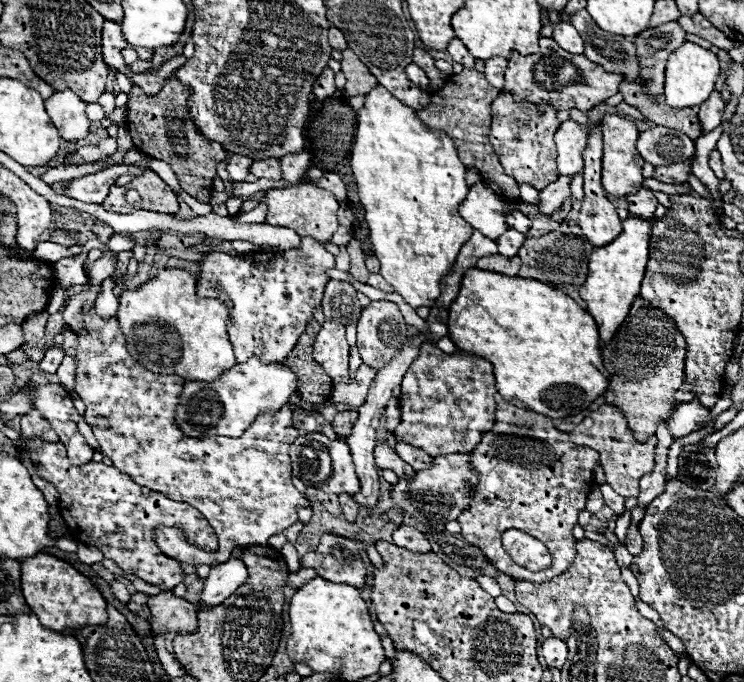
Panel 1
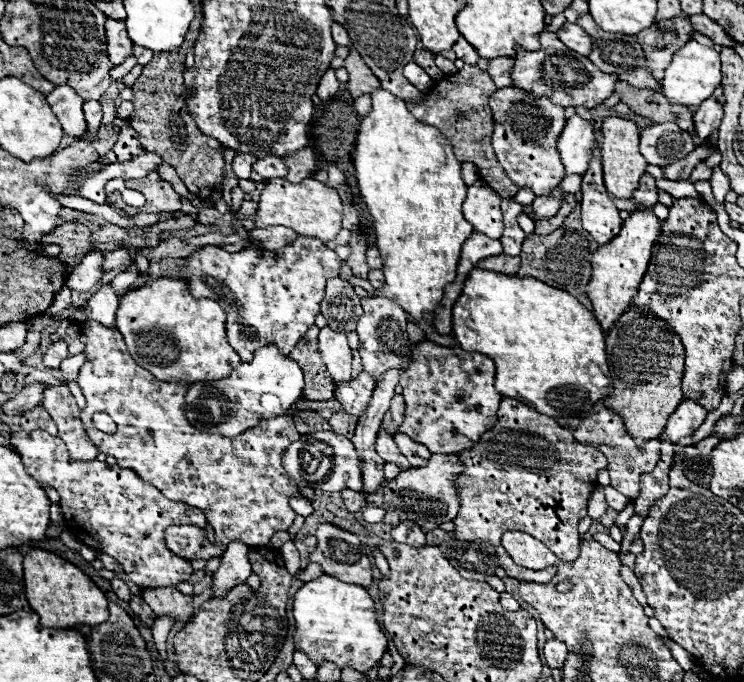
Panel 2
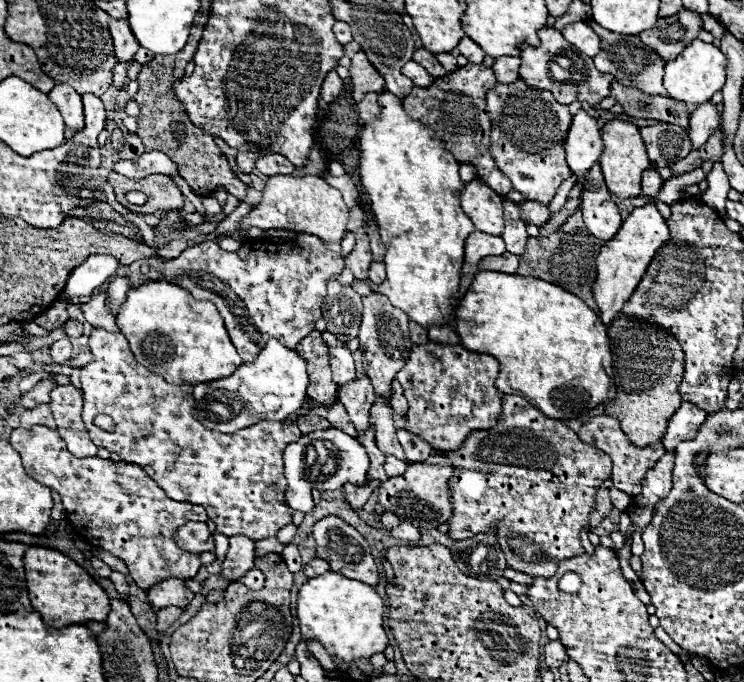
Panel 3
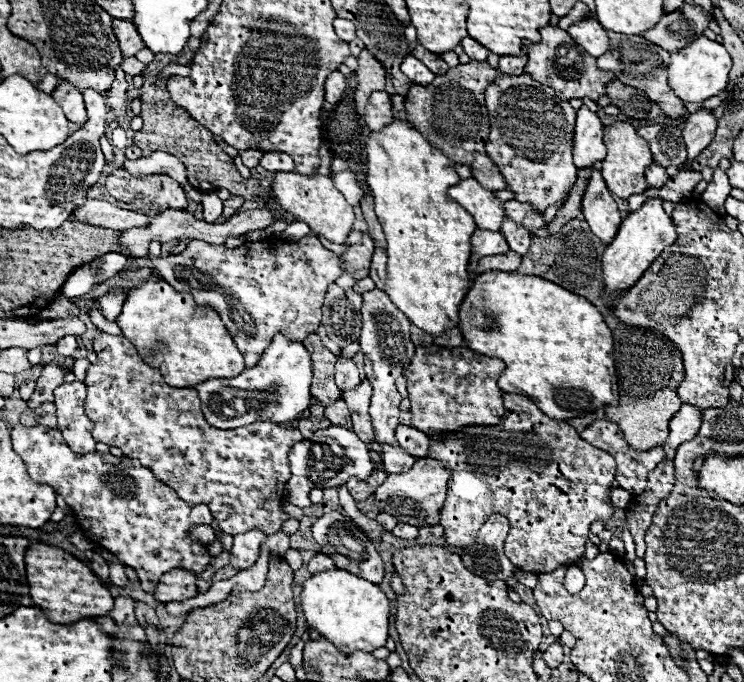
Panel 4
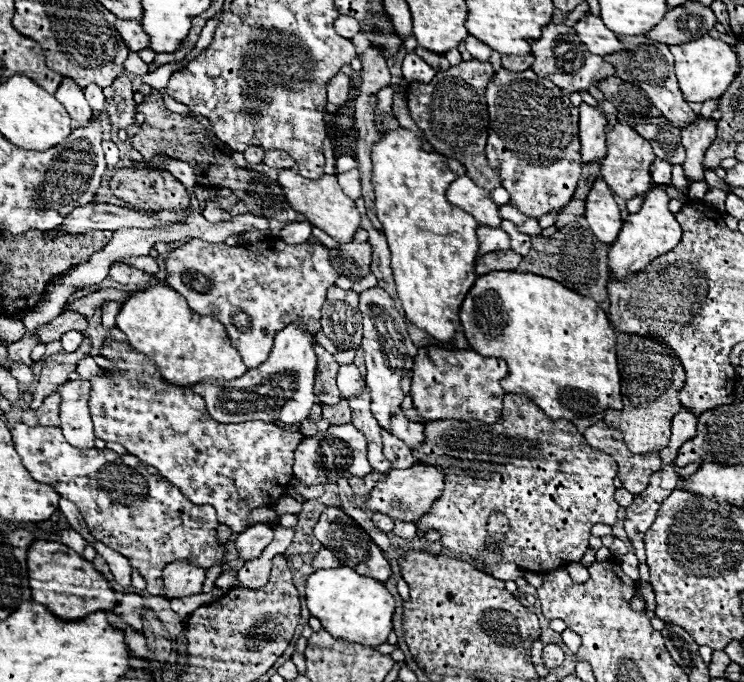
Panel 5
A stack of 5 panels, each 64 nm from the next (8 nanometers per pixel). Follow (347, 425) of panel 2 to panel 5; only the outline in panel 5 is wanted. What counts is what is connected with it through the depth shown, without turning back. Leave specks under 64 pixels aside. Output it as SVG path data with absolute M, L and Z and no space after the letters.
M340 400L338 404L334 406L324 406L324 412L322 412L322 418L328 420L330 424L346 424L350 422L350 408L346 400Z

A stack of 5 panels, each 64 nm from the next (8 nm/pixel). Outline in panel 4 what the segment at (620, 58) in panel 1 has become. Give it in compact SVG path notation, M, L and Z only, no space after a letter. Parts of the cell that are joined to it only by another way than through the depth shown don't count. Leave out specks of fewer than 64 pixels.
M608 32L610 40L612 40L612 50L602 54L598 58L598 66L602 70L610 70L614 72L624 84L634 86L638 90L644 90L650 100L656 102L656 106L670 118L670 120L678 120L678 118L688 118L688 108L684 106L684 102L680 98L676 98L674 90L668 84L668 64L670 64L670 52L662 50L660 46L648 42L642 36L626 36L626 34L616 34L616 32Z

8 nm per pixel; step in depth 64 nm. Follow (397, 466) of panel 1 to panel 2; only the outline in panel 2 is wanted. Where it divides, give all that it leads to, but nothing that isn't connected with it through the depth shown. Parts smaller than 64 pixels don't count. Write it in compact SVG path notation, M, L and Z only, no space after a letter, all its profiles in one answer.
M382 426L380 432L378 432L378 442L376 442L376 450L378 454L384 458L384 462L394 462L398 464L402 470L408 470L410 468L410 462L404 458L404 454L400 454L396 442L394 442L394 436Z

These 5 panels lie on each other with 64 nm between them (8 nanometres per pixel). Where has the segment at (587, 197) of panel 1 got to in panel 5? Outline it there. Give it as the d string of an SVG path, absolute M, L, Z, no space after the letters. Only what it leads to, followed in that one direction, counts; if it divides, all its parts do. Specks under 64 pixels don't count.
M596 178L596 184L586 198L586 220L594 236L604 244L612 244L622 230L620 208L612 190L602 178Z

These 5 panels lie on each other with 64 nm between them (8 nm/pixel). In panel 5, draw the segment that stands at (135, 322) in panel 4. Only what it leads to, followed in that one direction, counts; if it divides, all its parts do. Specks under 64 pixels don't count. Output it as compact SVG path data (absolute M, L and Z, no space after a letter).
M154 284L142 292L132 294L116 316L116 326L128 336L128 344L146 354L162 374L162 378L174 386L192 386L204 380L228 382L246 374L246 366L236 348L228 344L224 326L210 318L190 310L186 298L170 286Z

